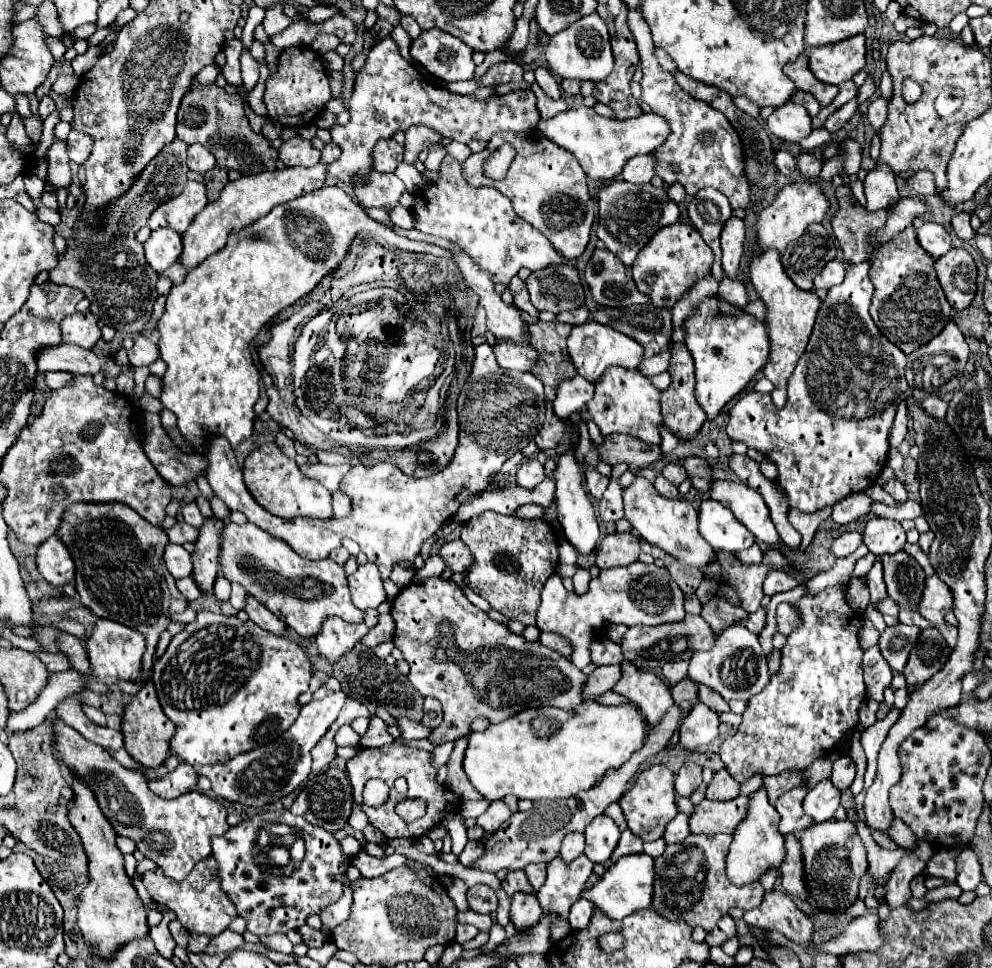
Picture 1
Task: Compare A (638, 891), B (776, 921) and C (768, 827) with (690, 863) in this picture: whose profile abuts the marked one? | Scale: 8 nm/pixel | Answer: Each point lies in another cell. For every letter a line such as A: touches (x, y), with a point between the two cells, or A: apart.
A: touches (652, 883)
B: touches (758, 905)
C: touches (725, 872)

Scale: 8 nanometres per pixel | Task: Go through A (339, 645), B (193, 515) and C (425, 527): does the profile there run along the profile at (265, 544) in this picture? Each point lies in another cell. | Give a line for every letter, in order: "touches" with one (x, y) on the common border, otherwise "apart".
A: touches (341, 619)
B: apart
C: touches (285, 543)

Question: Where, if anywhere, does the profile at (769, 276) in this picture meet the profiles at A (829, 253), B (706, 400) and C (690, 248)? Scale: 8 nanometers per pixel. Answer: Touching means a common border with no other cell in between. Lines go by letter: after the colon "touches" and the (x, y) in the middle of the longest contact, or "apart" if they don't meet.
A: touches (790, 277)
B: touches (769, 342)
C: apart

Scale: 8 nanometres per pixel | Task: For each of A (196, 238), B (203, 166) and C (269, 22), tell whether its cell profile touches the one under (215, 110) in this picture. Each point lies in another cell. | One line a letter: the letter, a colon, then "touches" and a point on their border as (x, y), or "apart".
A: touches (259, 172)
B: touches (207, 149)
C: apart

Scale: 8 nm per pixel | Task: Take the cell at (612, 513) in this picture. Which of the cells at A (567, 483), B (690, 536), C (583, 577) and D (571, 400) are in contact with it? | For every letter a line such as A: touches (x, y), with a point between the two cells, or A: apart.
A: touches (596, 512)
B: touches (622, 503)
C: apart
D: apart

